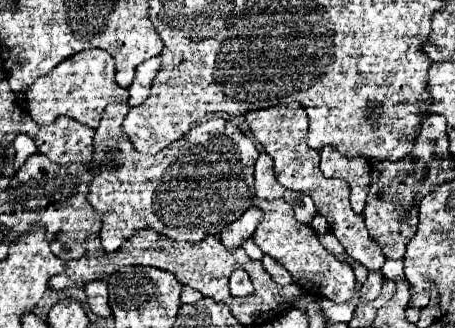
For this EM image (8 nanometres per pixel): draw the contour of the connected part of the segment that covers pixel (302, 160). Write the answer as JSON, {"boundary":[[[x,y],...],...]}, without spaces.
{"boundary":[[[299,102],[279,104],[273,108],[249,112],[245,114],[245,120],[249,124],[249,130],[257,138],[257,142],[261,142],[265,152],[273,158],[273,168],[275,168],[275,176],[279,184],[289,190],[297,190],[311,196],[317,206],[317,212],[329,220],[329,224],[333,226],[333,234],[337,236],[341,246],[347,250],[347,254],[355,258],[357,262],[361,262],[369,272],[381,270],[385,256],[379,244],[373,242],[373,238],[369,238],[363,218],[353,214],[349,206],[349,184],[339,178],[325,178],[317,166],[319,154],[305,144],[305,132],[307,132],[305,108]]]}

